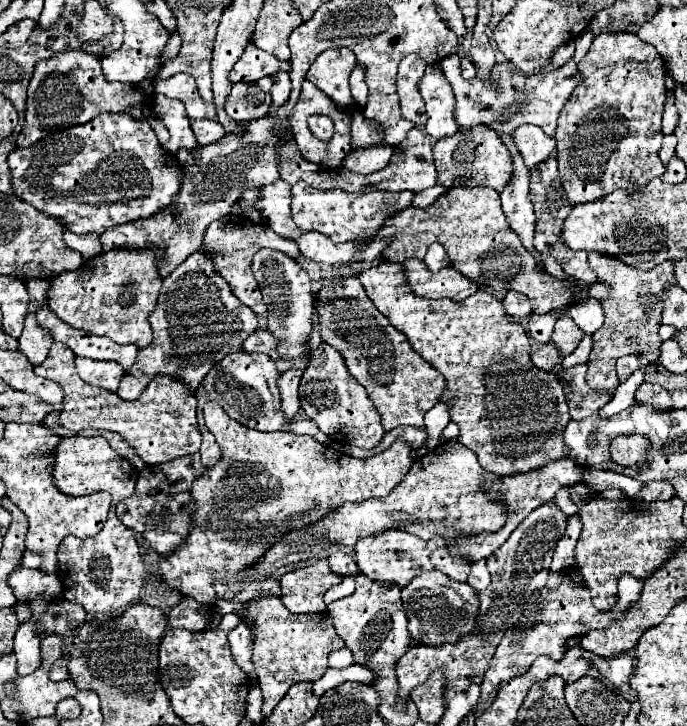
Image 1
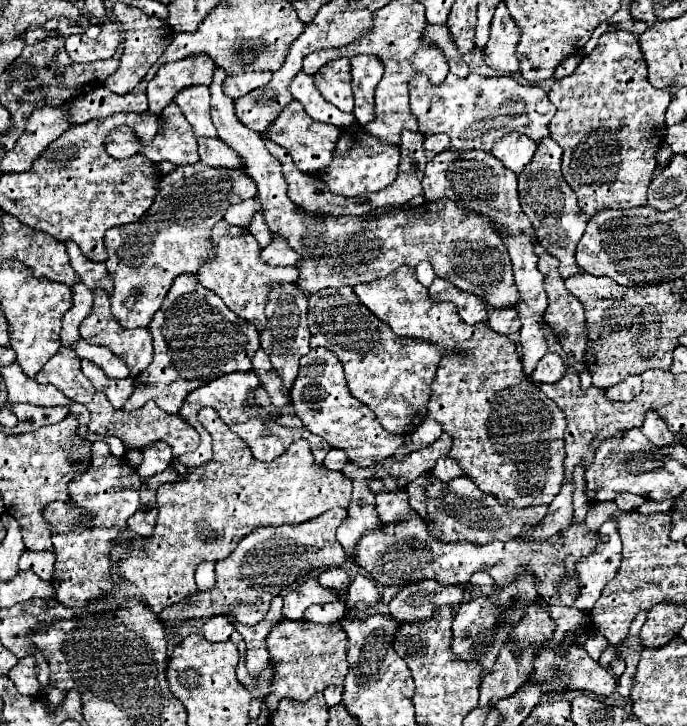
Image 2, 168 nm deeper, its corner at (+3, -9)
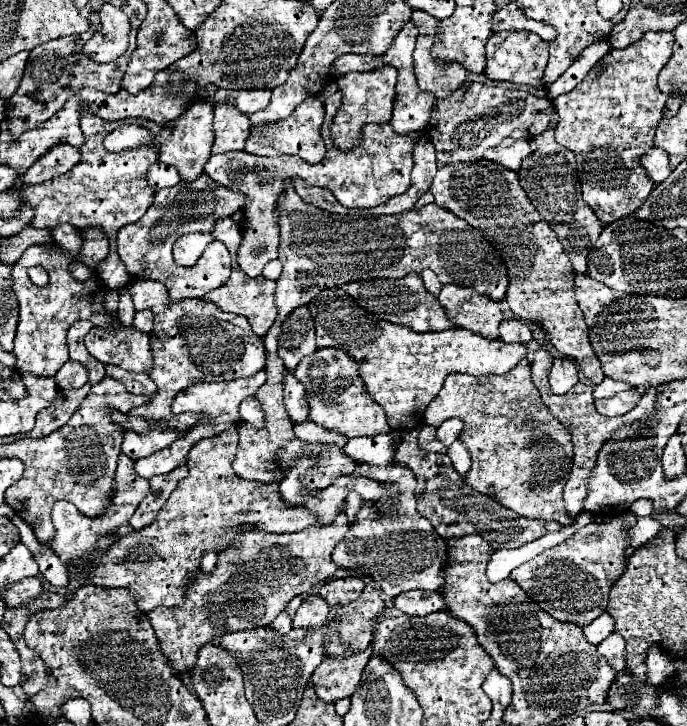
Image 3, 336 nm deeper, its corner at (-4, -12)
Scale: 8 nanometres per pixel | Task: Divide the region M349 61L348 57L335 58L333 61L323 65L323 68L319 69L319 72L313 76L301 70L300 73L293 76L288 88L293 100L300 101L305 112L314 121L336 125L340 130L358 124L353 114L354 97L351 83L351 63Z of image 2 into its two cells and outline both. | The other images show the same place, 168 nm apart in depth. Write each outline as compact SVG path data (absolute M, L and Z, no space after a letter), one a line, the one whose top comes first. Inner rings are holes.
M348 57L335 58L323 65L323 68L313 75L313 79L319 94L325 101L335 105L341 111L352 113L354 97L349 61Z
M303 70L293 76L288 89L293 96L293 100L300 101L305 112L314 121L336 125L340 130L358 124L353 112L341 111L335 105L325 101L314 84L313 76L304 73Z

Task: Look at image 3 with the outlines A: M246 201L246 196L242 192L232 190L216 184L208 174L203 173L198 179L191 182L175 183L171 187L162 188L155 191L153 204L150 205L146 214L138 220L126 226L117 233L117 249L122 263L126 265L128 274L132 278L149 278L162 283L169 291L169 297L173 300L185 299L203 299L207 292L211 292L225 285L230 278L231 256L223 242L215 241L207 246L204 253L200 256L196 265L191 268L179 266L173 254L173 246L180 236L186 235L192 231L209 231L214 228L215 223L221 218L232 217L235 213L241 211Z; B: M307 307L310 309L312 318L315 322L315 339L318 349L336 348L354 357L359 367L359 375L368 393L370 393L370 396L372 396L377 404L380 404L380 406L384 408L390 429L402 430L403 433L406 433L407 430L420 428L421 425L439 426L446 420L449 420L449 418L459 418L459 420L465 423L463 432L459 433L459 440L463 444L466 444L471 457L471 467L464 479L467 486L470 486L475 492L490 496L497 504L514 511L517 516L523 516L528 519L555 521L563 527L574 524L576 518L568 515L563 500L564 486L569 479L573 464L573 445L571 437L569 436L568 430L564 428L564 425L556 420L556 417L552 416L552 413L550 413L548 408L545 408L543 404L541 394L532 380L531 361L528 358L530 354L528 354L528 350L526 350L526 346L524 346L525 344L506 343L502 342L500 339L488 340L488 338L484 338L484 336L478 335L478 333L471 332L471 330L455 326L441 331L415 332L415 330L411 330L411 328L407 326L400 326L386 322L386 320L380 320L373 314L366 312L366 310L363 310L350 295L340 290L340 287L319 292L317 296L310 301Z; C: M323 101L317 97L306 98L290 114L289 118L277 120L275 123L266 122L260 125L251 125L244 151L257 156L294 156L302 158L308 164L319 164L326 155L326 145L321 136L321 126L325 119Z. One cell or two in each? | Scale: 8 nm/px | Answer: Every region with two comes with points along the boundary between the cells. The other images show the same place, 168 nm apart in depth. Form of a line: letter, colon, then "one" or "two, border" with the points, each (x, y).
A: one
B: two, border (527, 358), (520, 359), (505, 373), (497, 375), (450, 373), (423, 411), (425, 424)
C: one

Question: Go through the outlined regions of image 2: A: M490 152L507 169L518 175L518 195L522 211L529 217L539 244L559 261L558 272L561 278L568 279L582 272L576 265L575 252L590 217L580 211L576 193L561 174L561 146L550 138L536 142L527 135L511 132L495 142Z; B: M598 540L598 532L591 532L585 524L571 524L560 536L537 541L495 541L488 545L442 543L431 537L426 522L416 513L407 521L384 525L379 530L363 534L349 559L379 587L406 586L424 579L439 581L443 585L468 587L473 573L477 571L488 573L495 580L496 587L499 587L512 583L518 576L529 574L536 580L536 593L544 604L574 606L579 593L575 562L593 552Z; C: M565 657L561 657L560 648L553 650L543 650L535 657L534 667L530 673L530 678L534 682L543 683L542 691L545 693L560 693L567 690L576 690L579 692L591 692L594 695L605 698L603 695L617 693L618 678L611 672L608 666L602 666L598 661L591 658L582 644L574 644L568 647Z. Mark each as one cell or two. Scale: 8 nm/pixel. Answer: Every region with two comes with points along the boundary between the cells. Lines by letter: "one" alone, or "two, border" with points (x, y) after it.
A: two, border (538, 142), (531, 159), (518, 175)
B: one
C: one

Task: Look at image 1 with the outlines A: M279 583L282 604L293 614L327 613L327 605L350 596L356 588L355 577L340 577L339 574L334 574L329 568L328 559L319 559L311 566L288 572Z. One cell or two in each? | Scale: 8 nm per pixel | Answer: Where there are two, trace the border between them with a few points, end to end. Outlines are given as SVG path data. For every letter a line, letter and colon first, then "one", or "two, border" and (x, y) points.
A: two, border (342, 577), (322, 597), (327, 604)

